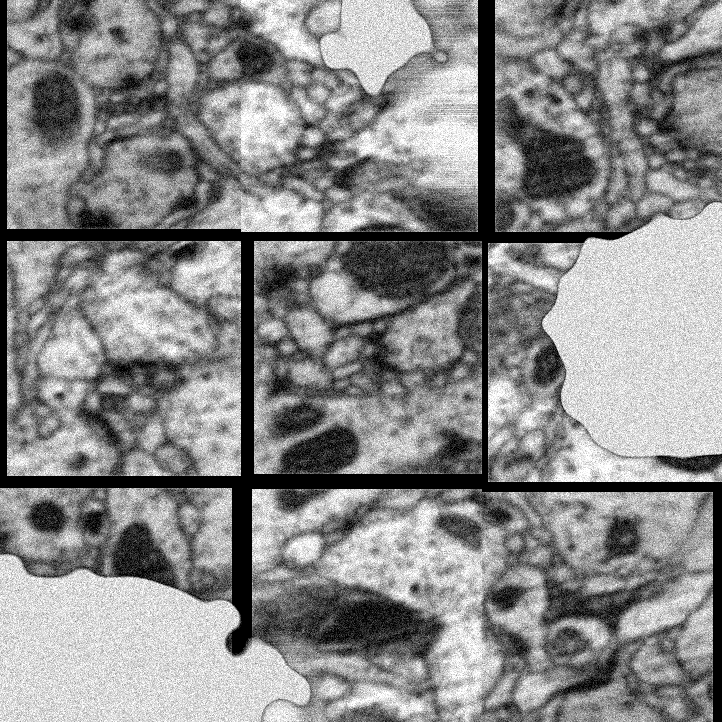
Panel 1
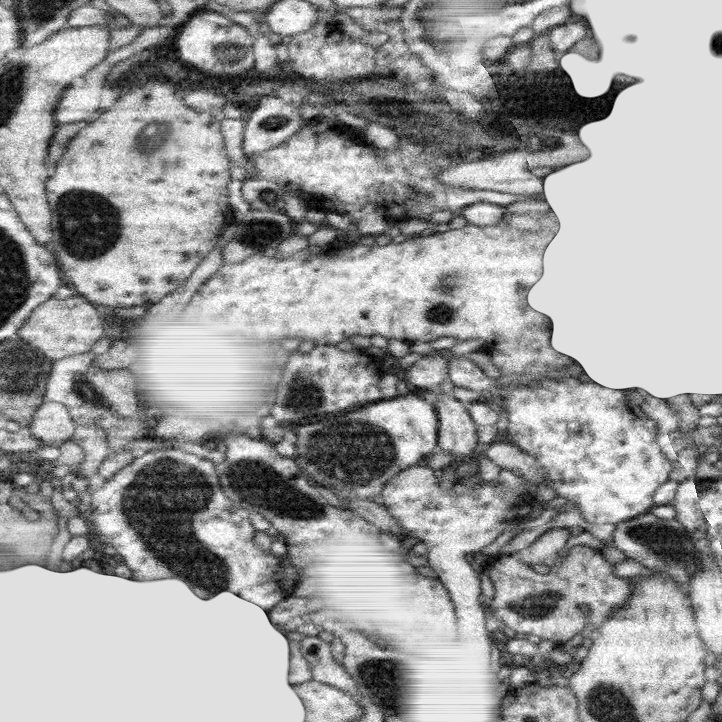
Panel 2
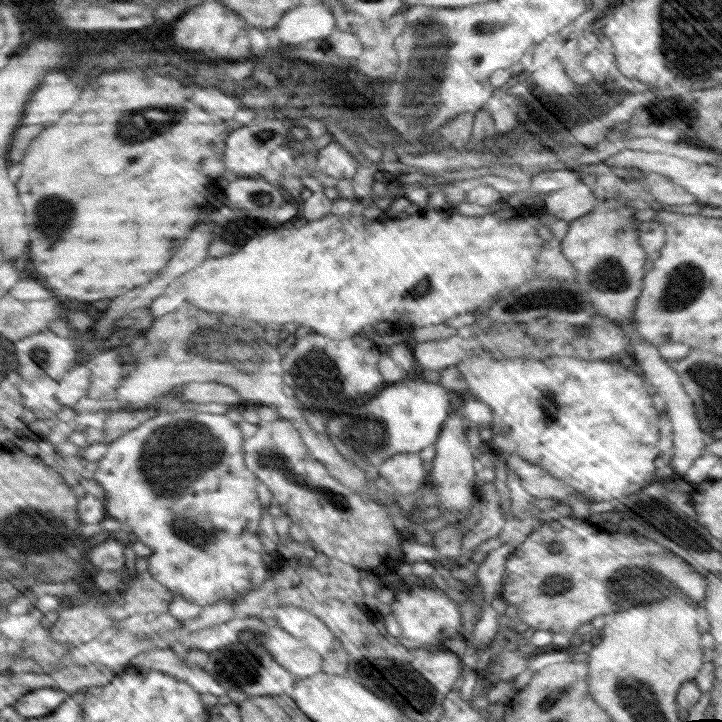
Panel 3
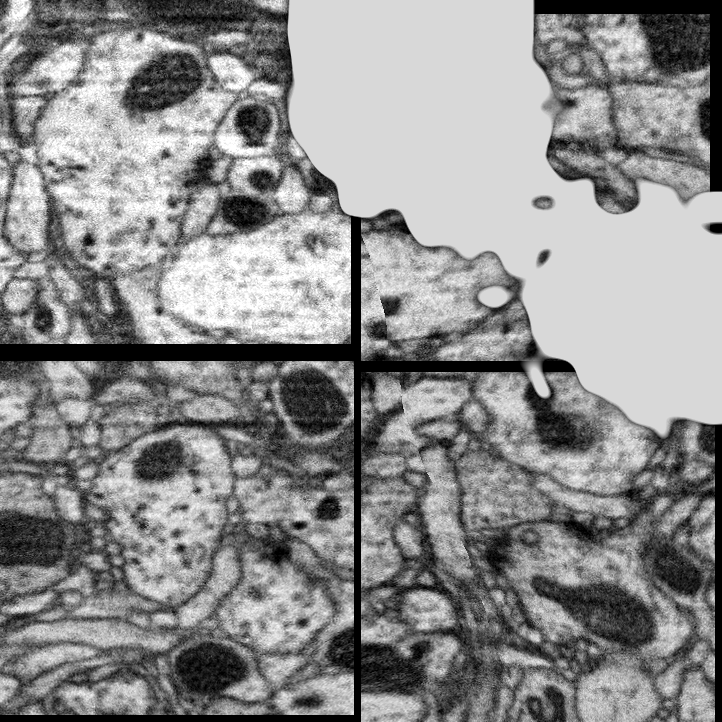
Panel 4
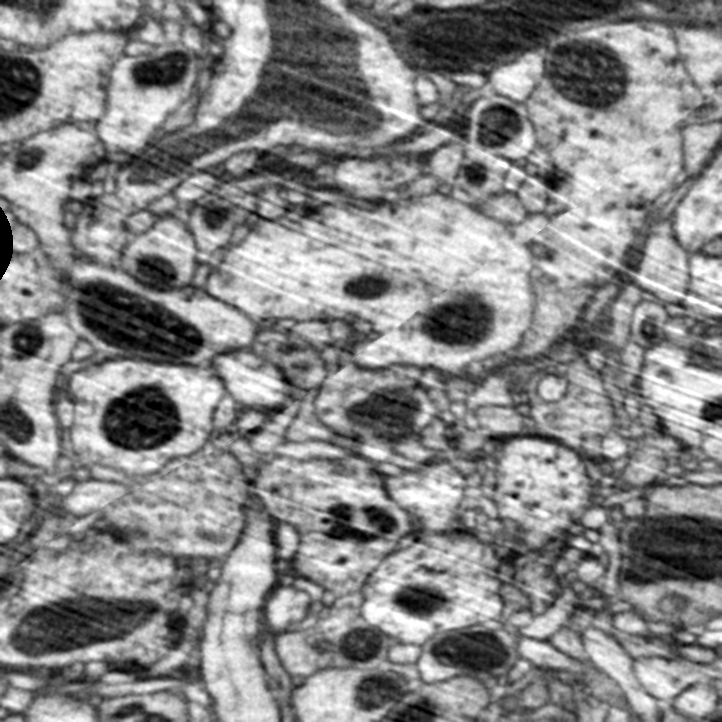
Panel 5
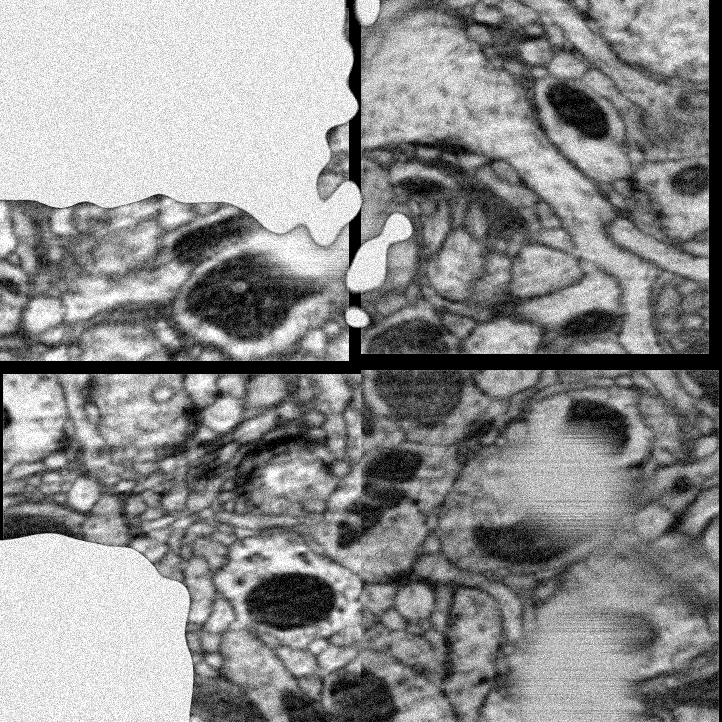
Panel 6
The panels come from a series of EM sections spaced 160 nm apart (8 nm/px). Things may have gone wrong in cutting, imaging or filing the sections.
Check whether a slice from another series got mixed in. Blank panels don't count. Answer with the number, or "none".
none

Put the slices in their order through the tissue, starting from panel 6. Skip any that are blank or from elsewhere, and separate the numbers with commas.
6, 5, 4, 3, 2, 1

